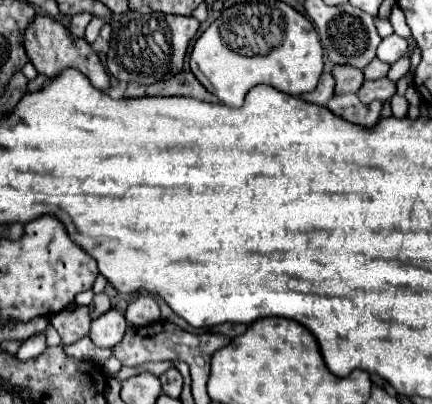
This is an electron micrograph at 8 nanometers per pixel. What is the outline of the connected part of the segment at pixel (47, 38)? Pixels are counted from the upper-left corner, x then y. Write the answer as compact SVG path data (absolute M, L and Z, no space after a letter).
M35 17L35 21L31 23L31 27L25 33L25 51L33 63L33 67L37 69L37 73L45 75L47 79L57 77L61 71L65 71L67 67L79 69L95 89L99 91L107 91L109 89L109 75L105 71L105 67L101 65L97 53L93 51L93 47L85 41L75 37L71 31L67 31L67 27L63 27L59 21L51 19L51 17Z

